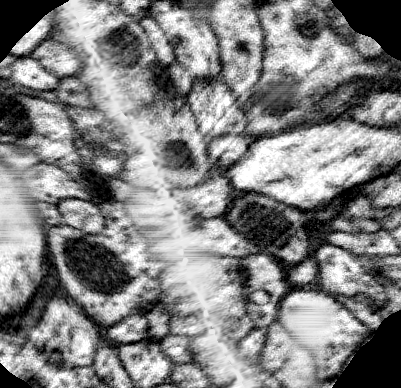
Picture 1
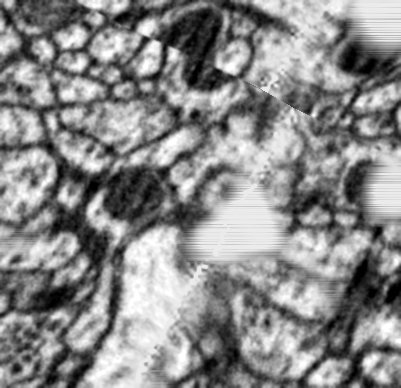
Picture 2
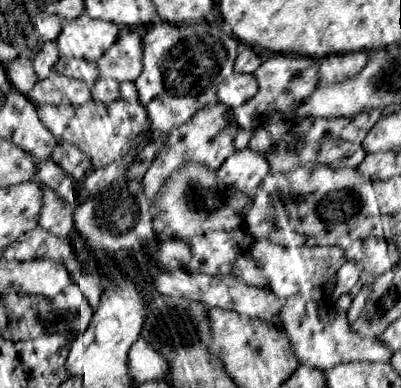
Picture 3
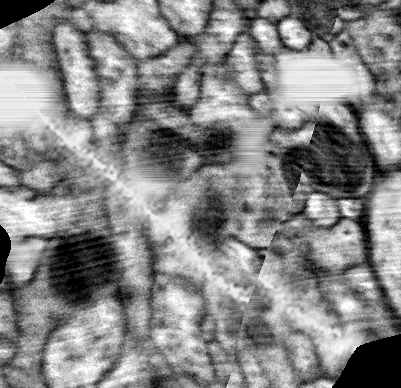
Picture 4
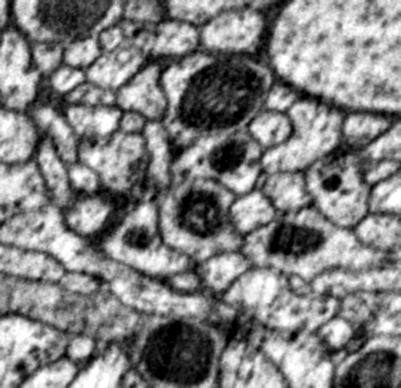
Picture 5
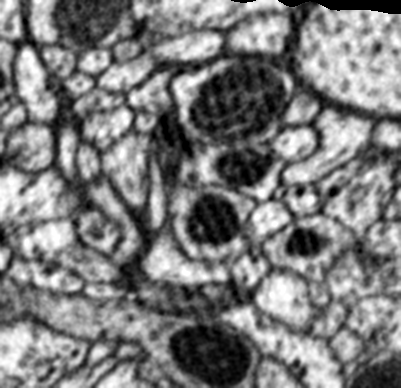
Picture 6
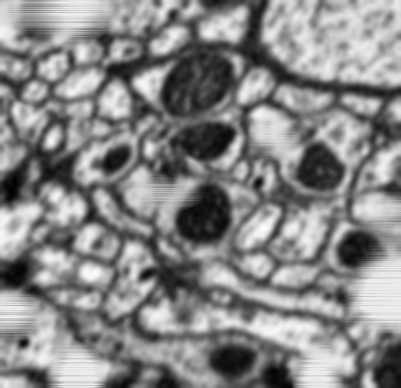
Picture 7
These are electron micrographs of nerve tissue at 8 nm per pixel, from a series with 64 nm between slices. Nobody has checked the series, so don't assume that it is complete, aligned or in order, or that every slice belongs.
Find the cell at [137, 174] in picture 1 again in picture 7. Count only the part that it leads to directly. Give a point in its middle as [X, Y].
[262, 226]

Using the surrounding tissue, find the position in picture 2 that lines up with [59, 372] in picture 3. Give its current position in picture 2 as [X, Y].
[62, 343]

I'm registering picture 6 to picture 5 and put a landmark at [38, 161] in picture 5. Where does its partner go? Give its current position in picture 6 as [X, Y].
[58, 169]

